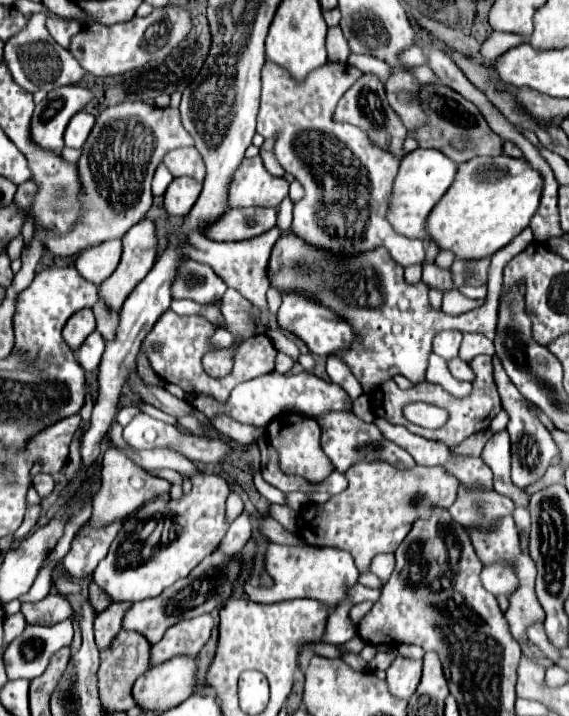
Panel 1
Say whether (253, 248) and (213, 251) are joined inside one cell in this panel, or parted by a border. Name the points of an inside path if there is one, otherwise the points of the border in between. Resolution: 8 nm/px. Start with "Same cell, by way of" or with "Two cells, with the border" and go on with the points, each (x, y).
Same cell, by way of (234, 254)

